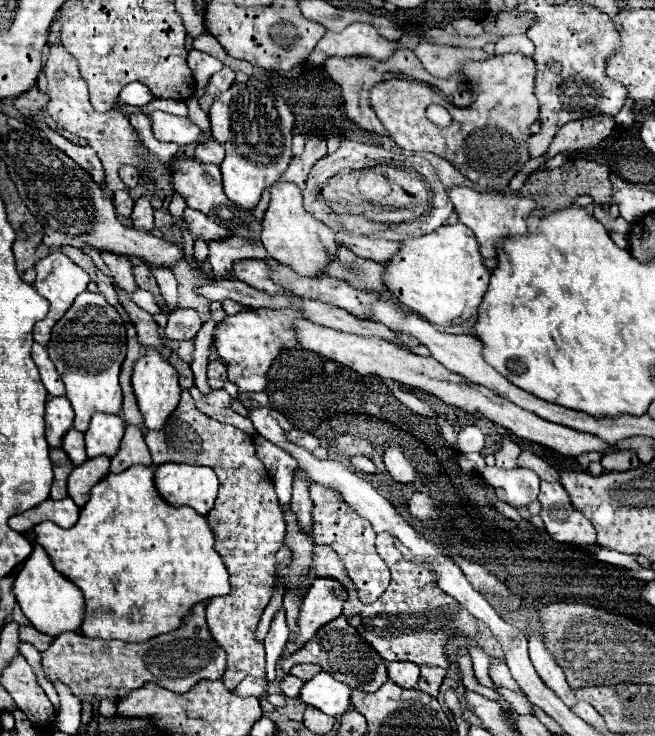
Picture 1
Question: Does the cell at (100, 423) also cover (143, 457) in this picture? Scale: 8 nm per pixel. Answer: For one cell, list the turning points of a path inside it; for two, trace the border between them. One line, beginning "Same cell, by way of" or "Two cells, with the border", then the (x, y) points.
Two cells, with the border (111, 459), (113, 458), (113, 456), (116, 456), (116, 453), (119, 451), (121, 440), (123, 439), (125, 433), (126, 425)

